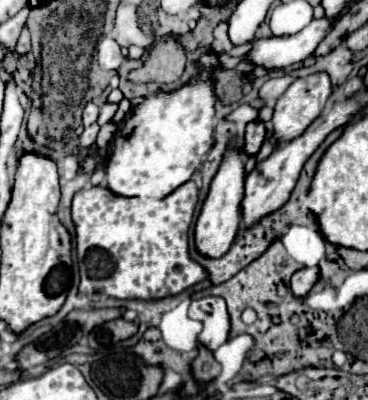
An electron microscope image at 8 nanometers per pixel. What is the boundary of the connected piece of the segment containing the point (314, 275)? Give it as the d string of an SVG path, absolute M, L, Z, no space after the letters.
M300 268L298 272L294 272L292 280L290 280L290 290L296 298L302 298L310 292L310 288L318 282L318 268Z

